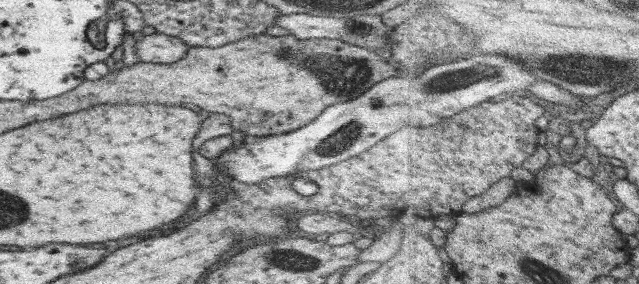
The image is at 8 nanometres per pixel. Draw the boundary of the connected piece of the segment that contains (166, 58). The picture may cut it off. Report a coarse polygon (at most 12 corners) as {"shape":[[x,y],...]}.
{"shape":[[154,32],[135,40],[143,63],[173,64],[189,48],[179,38]]}

